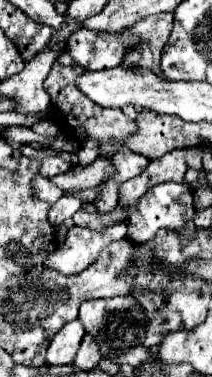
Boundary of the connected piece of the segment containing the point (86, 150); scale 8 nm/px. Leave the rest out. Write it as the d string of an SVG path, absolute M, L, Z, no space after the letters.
M92 140L85 142L81 145L77 155L80 159L77 167L90 165L99 156L98 144L96 144L96 142L92 142Z

